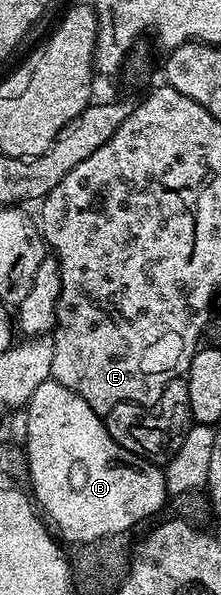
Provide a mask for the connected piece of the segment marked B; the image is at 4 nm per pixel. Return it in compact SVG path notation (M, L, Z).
M53 379L40 383L25 412L28 431L24 448L30 461L29 484L34 485L32 497L63 542L83 545L101 537L125 534L126 529L161 511L162 504L168 500L165 472L155 462L120 447L120 443L108 435L105 420L94 413L76 391L68 391L68 387Z

